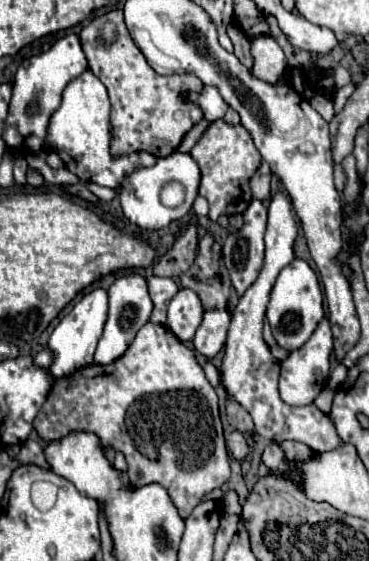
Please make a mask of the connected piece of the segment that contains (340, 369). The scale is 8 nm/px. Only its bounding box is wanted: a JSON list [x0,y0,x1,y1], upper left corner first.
[328,364,348,388]

